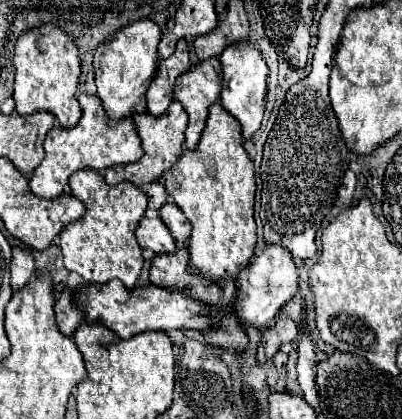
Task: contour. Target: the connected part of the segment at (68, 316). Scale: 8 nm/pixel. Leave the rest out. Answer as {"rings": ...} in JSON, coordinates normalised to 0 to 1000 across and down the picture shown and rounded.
{"rings":[[[164,690],[149,714],[134,728],[134,747],[139,747],[139,771],[144,785],[154,795],[164,795],[169,804],[179,804],[179,795],[189,790],[189,780],[199,776],[199,766],[209,761],[204,747],[194,747],[184,737],[184,718],[179,718],[179,690]]]}

